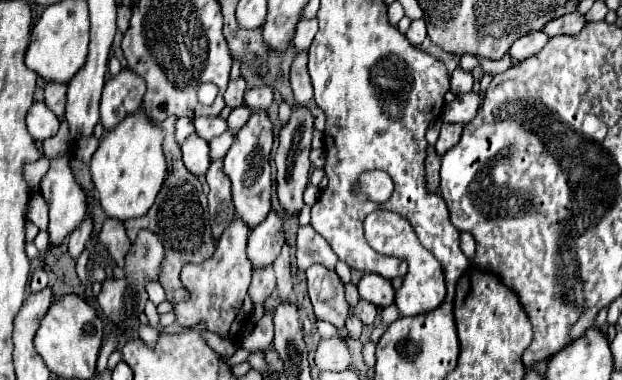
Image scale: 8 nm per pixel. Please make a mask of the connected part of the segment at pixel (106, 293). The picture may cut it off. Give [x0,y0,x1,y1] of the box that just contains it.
[98,231,164,331]

